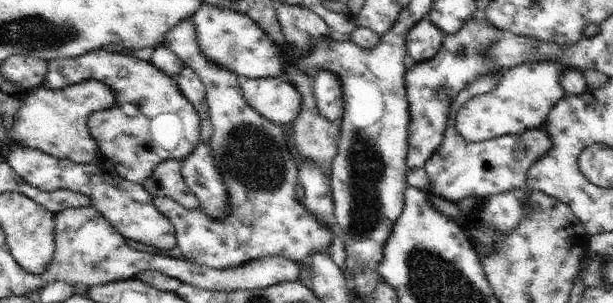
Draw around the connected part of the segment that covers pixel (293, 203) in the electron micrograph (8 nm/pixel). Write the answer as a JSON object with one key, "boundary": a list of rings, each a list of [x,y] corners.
{"boundary":[[[187,19],[179,22],[165,34],[159,45],[167,46],[176,58],[188,67],[201,80],[209,105],[210,122],[214,132],[209,144],[217,169],[223,171],[224,185],[228,189],[229,209],[225,219],[212,220],[200,207],[194,210],[185,209],[177,202],[166,197],[156,197],[152,204],[173,224],[176,237],[176,247],[182,252],[184,259],[197,265],[211,269],[223,270],[238,268],[250,264],[255,259],[281,256],[295,263],[309,258],[315,253],[326,253],[335,241],[334,234],[325,227],[312,213],[304,208],[301,200],[297,200],[295,186],[298,184],[298,163],[291,158],[291,152],[285,142],[283,128],[276,123],[260,116],[249,104],[245,103],[241,93],[242,78],[219,68],[212,61],[207,61],[201,55],[197,45],[193,24]]]}

